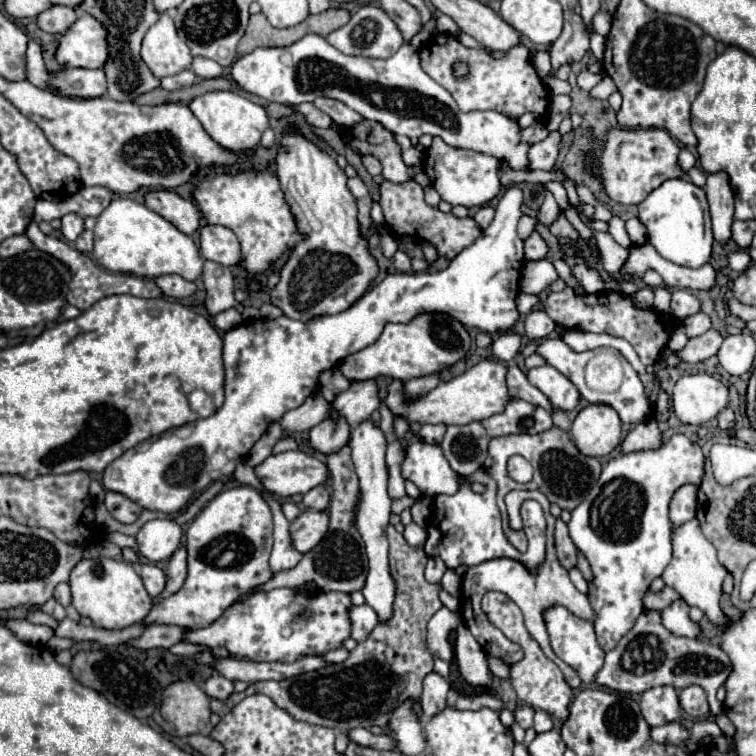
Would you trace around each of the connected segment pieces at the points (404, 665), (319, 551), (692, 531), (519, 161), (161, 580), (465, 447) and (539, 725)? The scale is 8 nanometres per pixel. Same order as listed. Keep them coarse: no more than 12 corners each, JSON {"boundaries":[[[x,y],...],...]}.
{"boundaries":[[[387,528],[393,616],[345,662],[253,682],[297,720],[365,722],[391,736],[393,708],[433,672],[425,628],[443,604],[423,546]],[[351,448],[325,456],[329,530],[303,560],[257,590],[361,590],[363,540],[353,524],[359,480]],[[693,518],[673,528],[663,580],[721,630],[727,570]],[[323,36],[233,64],[243,90],[335,98],[413,144],[423,134],[525,170],[549,136],[461,112],[409,44],[387,60]],[[143,564],[139,576],[151,598],[165,588],[165,572]],[[483,424],[447,426],[441,448],[451,468],[469,476],[483,466]],[[543,710],[534,715],[535,732],[553,730],[551,716]]]}

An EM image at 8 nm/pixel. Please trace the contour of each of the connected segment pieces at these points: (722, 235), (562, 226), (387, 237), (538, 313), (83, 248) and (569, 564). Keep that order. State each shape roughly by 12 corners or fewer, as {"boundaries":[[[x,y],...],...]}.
{"boundaries":[[[727,172],[705,174],[717,242],[731,238],[735,196]],[[563,212],[549,226],[559,238],[579,240],[577,230],[567,222]],[[381,234],[381,250],[389,260],[397,252],[393,234]],[[537,308],[525,316],[529,340],[547,338],[555,322]],[[85,230],[75,248],[89,254],[93,250],[93,230]],[[555,524],[555,552],[563,568],[577,566],[575,546],[567,524]]]}

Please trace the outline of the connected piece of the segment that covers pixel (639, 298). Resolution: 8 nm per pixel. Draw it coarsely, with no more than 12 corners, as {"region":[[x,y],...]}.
{"region":[[643,286],[633,294],[641,308],[653,306],[653,288]]}

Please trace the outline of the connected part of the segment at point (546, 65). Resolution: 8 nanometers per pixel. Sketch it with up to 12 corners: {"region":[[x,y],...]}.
{"region":[[537,50],[533,66],[537,74],[549,76],[551,62],[545,50]]}

